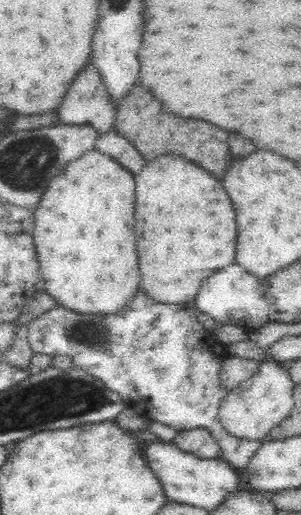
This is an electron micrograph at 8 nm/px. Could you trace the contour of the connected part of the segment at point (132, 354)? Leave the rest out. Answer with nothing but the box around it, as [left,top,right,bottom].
[28,289,261,467]

